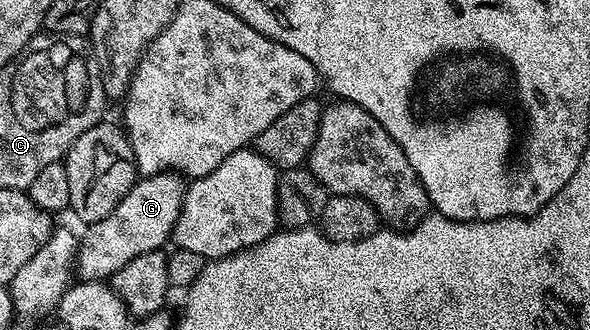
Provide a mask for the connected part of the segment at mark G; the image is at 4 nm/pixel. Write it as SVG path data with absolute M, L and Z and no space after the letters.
M170 170L158 172L155 176L136 179L135 184L129 190L129 194L125 194L125 198L121 198L121 202L115 207L113 214L101 218L101 222L86 225L85 231L87 233L82 233L79 242L78 279L83 282L106 281L114 276L117 270L121 270L121 266L125 266L125 262L133 262L133 258L137 258L146 252L160 251L164 247L162 244L171 240L171 232L175 229L175 223L183 205L184 191L184 181Z

